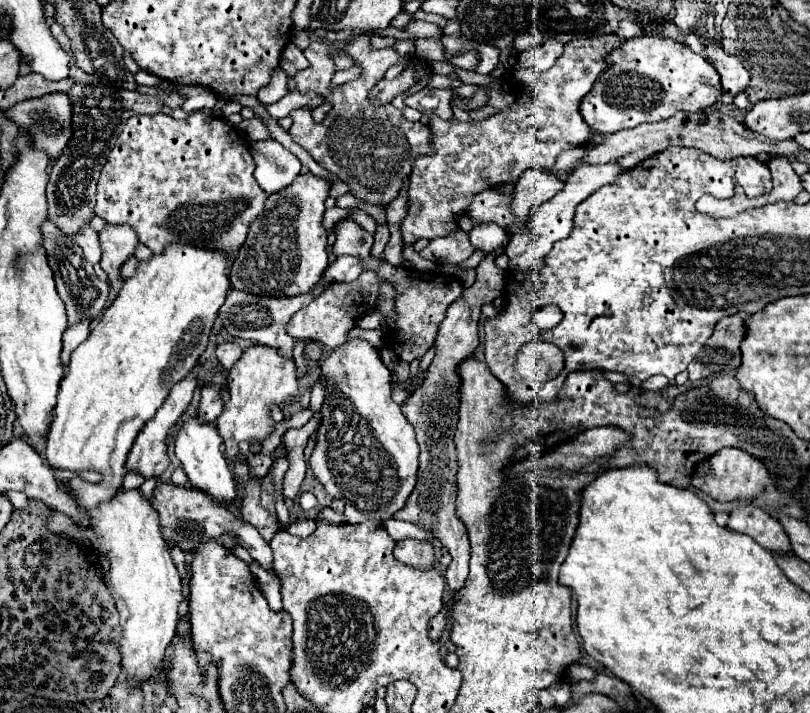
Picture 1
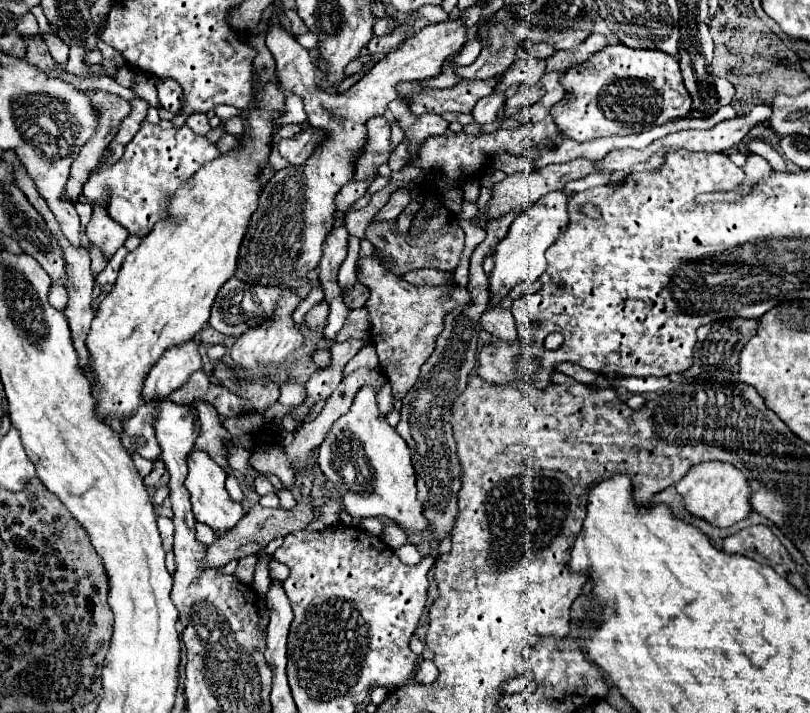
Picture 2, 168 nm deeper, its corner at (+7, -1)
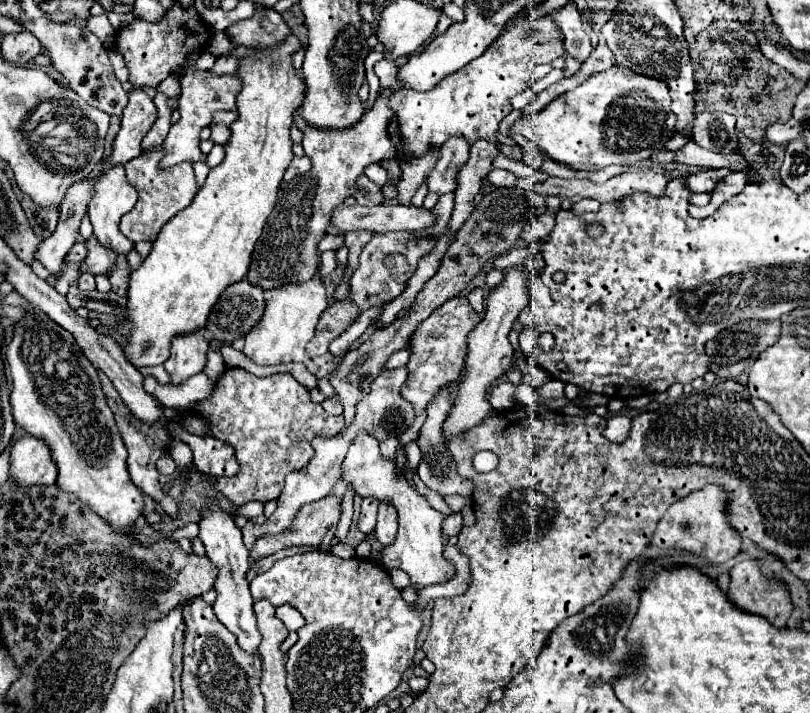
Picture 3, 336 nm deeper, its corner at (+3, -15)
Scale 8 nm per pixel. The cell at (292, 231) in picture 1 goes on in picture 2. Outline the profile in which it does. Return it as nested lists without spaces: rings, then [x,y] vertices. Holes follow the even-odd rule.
[[[447,19],[427,25],[393,49],[385,59],[375,63],[349,91],[327,93],[321,85],[317,85],[319,81],[311,53],[303,49],[285,27],[267,27],[267,47],[277,63],[281,89],[297,93],[297,97],[303,99],[309,125],[323,131],[325,139],[317,145],[317,151],[311,153],[305,165],[289,165],[267,181],[259,207],[251,217],[249,229],[241,243],[235,277],[255,285],[297,287],[307,273],[319,265],[321,245],[335,221],[335,195],[347,181],[353,179],[357,157],[361,157],[367,141],[367,121],[375,115],[385,115],[389,101],[397,99],[397,81],[423,81],[437,77],[443,61],[461,51],[465,41],[467,27],[461,19]]]

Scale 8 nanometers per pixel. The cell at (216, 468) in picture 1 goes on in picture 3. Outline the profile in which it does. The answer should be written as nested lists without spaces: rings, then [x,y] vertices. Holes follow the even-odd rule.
[[[207,499],[205,507],[201,509],[201,519],[199,519],[199,539],[203,541],[207,549],[207,557],[219,567],[215,591],[217,591],[217,601],[213,603],[217,619],[237,637],[237,643],[241,649],[255,653],[257,645],[261,641],[261,635],[257,631],[257,621],[253,613],[253,597],[249,595],[249,583],[245,581],[245,573],[249,571],[249,551],[243,543],[243,533],[235,525],[233,515],[223,511],[219,507],[217,499]]]

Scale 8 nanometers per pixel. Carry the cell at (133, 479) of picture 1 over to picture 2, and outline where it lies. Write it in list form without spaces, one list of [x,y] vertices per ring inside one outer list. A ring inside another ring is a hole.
[[[135,453],[132,455],[133,462],[135,463],[135,467],[141,477],[147,476],[153,469],[153,461],[147,460],[141,457],[139,454]]]

